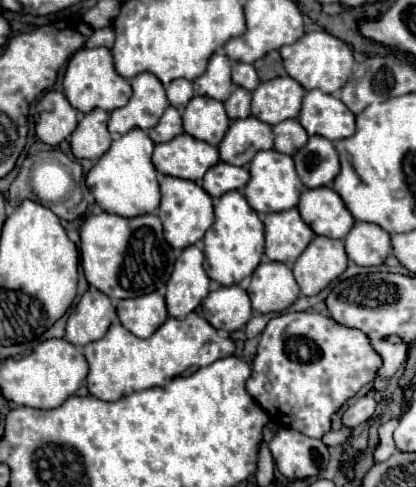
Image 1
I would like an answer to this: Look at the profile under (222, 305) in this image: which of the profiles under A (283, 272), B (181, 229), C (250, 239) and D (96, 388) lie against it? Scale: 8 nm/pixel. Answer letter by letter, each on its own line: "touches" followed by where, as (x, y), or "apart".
A: touches (249, 298)
B: apart
C: touches (231, 284)
D: touches (212, 325)

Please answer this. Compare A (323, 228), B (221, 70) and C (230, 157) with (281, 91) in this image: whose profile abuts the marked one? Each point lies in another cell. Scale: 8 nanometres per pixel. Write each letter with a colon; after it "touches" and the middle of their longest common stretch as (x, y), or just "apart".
A: apart
B: apart
C: touches (261, 120)

